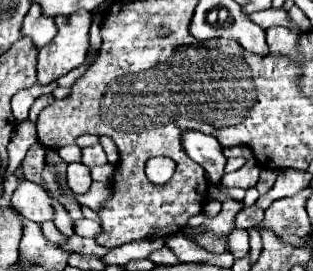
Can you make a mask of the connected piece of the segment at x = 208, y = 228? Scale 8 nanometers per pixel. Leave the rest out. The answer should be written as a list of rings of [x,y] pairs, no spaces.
[[[215,184],[209,185],[208,194],[210,197],[221,201],[221,213],[219,213],[217,217],[207,217],[205,225],[201,227],[203,231],[197,233],[193,239],[195,239],[201,247],[205,247],[207,251],[223,253],[223,251],[227,251],[225,235],[227,235],[231,229],[235,229],[233,217],[237,215],[239,209],[243,209],[243,203],[223,194]]]

